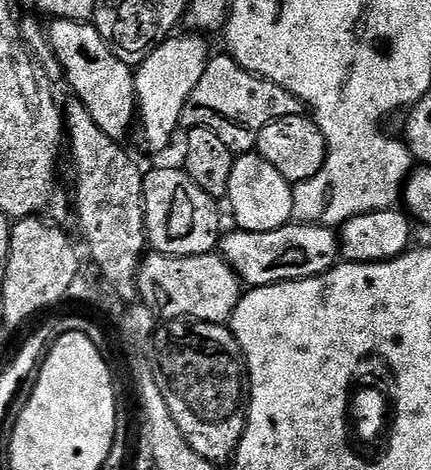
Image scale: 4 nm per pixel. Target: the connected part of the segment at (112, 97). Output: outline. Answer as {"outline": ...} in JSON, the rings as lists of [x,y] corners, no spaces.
{"outline":[[[61,17],[47,22],[46,36],[48,45],[54,51],[64,72],[64,81],[73,89],[75,100],[81,101],[90,111],[94,123],[118,142],[125,140],[128,132],[133,132],[136,112],[136,74],[133,66],[124,62],[96,29],[95,24],[87,21],[71,21]]]}

